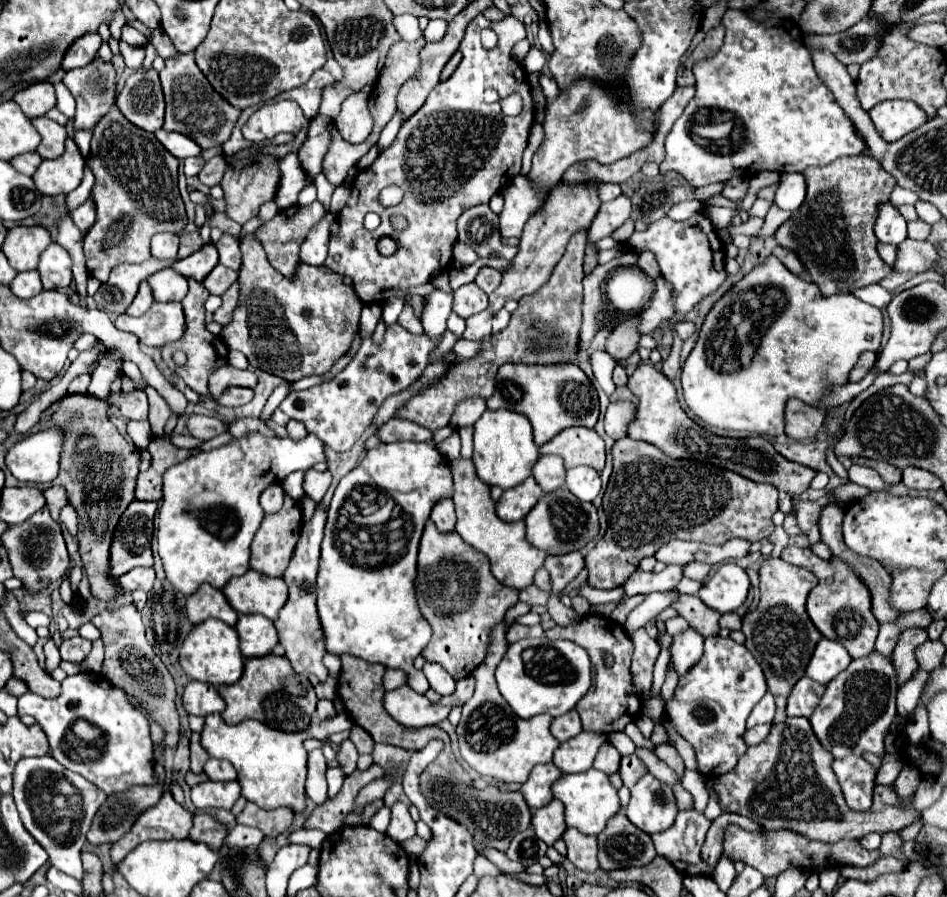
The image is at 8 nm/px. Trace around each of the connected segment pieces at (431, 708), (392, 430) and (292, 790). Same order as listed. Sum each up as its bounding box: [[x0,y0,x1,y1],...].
[[385,685,453,727],[377,419,433,443],[201,713,353,813]]

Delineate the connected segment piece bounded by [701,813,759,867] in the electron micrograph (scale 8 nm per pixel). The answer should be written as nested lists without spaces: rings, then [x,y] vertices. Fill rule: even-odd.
[[[721,813],[709,827],[707,831],[707,839],[705,839],[705,845],[701,849],[701,857],[711,865],[715,867],[717,865],[717,859],[721,857],[721,851],[723,851],[723,837],[725,837],[725,829],[727,825],[739,825],[743,829],[759,829],[759,825],[755,821],[751,821],[749,817],[741,817],[737,813]]]

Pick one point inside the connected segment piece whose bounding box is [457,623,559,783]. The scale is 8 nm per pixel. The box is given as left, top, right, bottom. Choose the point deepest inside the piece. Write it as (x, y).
(493, 740)

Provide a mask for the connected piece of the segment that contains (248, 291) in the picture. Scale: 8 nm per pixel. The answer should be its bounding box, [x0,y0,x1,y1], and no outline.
[221,235,363,383]

